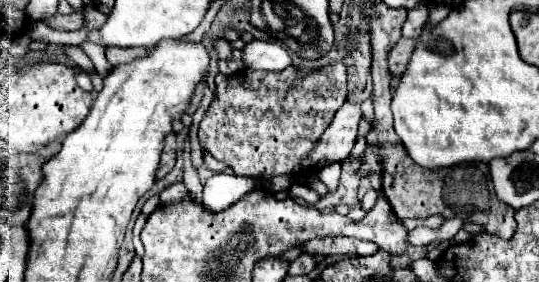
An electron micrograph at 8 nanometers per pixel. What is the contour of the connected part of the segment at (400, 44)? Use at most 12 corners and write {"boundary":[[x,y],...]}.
{"boundary":[[405,37],[389,53],[389,73],[405,71],[415,39]]}

